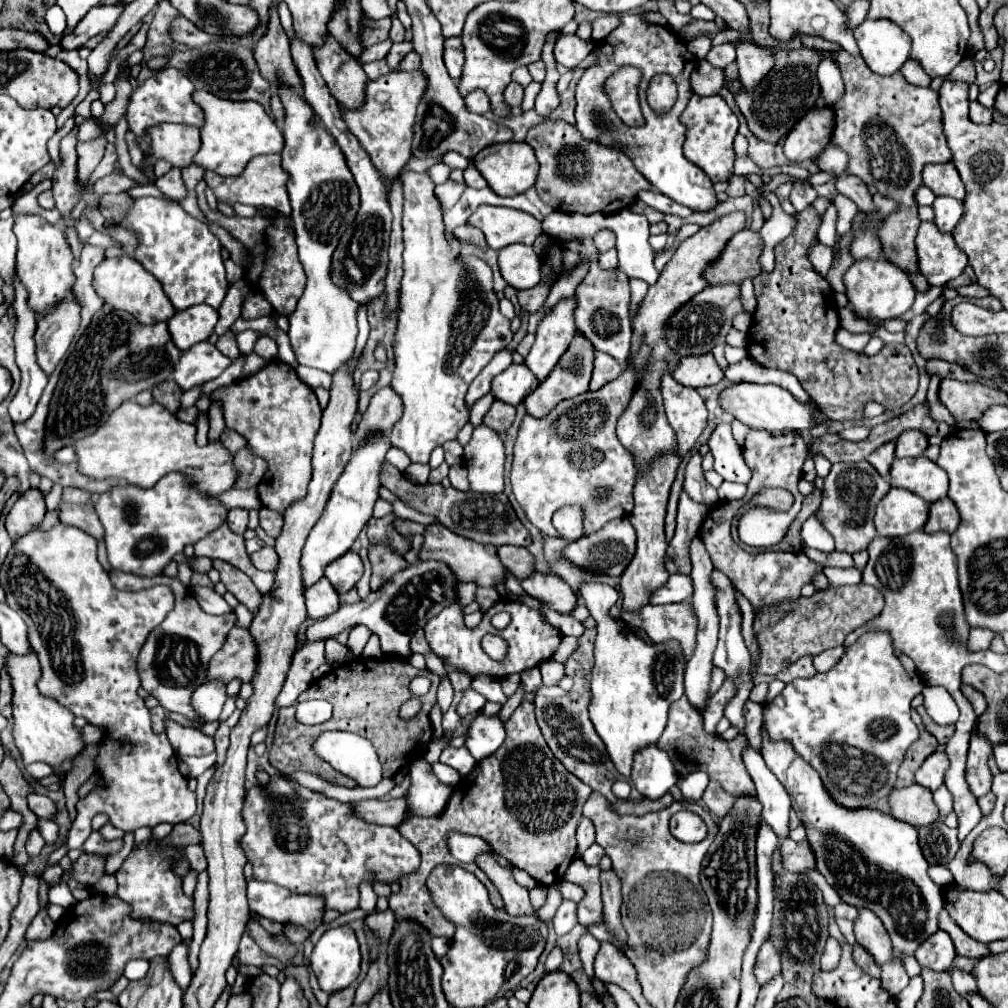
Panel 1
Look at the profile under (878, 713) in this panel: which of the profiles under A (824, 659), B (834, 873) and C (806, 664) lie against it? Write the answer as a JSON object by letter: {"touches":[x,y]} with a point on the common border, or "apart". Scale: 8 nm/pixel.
{"A":{"touches":[833,665]},"B":{"touches":[813,769]},"C":{"touches":[801,677]}}

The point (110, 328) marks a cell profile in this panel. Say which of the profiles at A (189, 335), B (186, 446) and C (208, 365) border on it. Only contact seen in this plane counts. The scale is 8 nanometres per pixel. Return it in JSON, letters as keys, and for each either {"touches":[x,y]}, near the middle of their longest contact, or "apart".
{"A":{"touches":[172,339]},"B":{"touches":[103,422]},"C":{"touches":[176,363]}}

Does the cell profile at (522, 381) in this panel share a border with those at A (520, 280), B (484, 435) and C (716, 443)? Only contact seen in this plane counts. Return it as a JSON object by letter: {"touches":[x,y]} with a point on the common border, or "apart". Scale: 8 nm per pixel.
{"A":"apart","B":"apart","C":"apart"}

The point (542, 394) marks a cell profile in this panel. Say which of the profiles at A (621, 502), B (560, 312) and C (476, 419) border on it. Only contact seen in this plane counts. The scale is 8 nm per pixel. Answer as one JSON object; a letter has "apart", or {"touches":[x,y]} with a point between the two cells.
{"A":{"touches":[555,406]},"B":{"touches":[560,359]},"C":"apart"}

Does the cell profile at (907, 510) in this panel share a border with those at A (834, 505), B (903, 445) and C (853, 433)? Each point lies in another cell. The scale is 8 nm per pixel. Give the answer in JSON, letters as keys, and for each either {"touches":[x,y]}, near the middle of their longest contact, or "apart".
{"A":{"touches":[875,510]},"B":"apart","C":"apart"}

